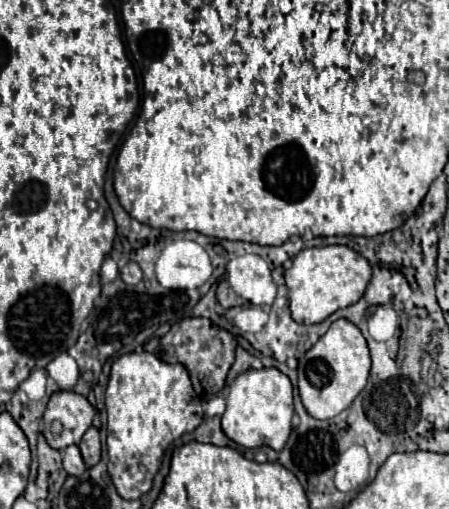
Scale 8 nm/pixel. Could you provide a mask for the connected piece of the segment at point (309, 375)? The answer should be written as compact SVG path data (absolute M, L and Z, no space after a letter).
M336 320L328 332L298 360L298 390L308 414L330 420L346 410L366 386L370 372L370 350L366 338L350 320Z

